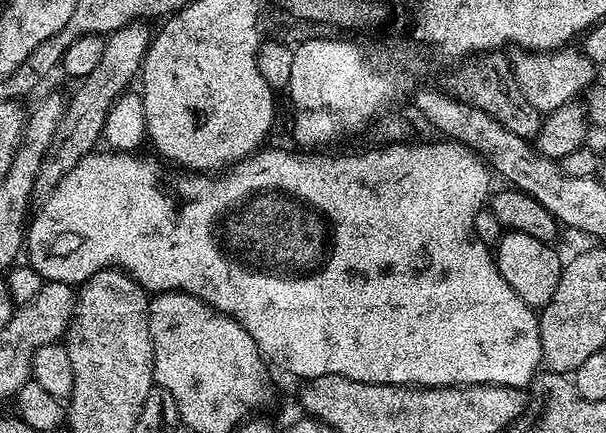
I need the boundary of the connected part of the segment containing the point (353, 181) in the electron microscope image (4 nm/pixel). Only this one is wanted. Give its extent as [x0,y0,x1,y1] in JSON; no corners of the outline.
[27,139,543,389]

